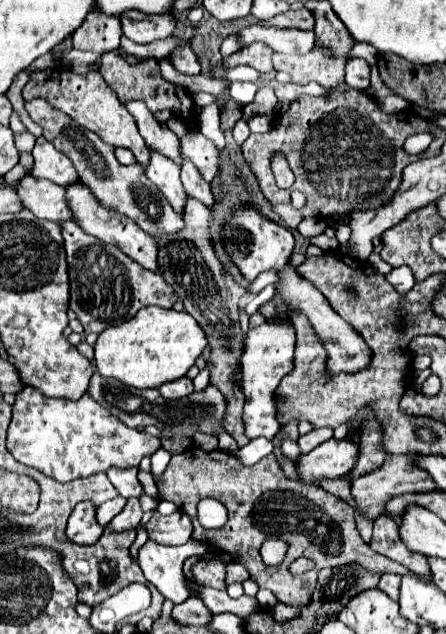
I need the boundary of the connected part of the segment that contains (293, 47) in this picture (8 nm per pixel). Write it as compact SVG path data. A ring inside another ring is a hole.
M249 25L241 31L243 45L249 45L253 41L267 43L277 53L309 53L315 47L315 33L313 31L301 31L301 29L265 29L259 25Z

